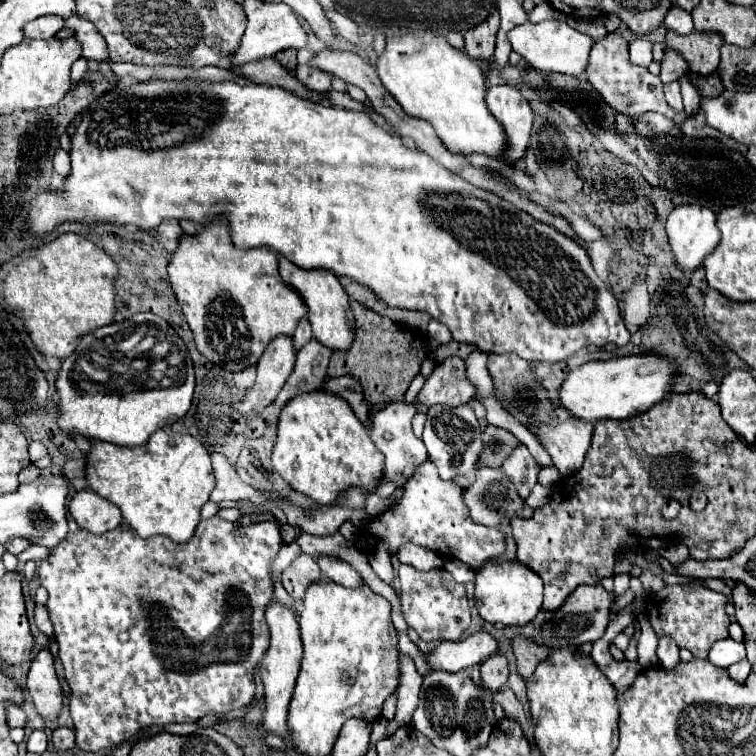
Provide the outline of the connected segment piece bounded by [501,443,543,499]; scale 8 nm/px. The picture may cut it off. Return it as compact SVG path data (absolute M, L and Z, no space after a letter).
M519 443L517 447L513 447L511 455L503 461L501 469L517 485L517 491L521 493L521 497L527 499L527 495L531 493L533 485L537 483L537 475L539 475L539 471L543 467L533 459L533 455L529 453L527 445Z

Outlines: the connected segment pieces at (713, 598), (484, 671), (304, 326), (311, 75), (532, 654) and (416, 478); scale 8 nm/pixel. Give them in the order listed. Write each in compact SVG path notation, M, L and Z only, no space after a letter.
M689 581L677 585L665 585L661 591L651 593L647 599L647 611L653 619L651 625L657 637L671 637L679 645L679 649L689 649L695 657L707 659L711 645L719 639L729 637L727 627L731 623L725 613L727 597L719 591L709 589L703 581Z
M491 655L487 661L481 663L481 681L487 689L499 691L505 681L507 681L509 669L507 669L507 659L503 655Z
M301 317L301 321L297 323L297 329L295 329L295 335L293 335L293 341L295 341L295 347L299 349L299 345L305 345L305 341L309 341L313 335L311 335L311 325L309 325L309 319L307 317Z
M299 65L295 69L295 77L297 77L297 81L301 81L311 91L317 91L317 93L331 91L331 79L333 79L333 75L329 75L327 71L313 69L309 65Z
M517 635L511 639L511 649L515 655L515 663L517 663L517 673L523 679L529 679L537 667L539 661L543 661L549 655L547 647L541 647L537 643L533 643L531 639L525 639L523 635Z
M431 461L417 467L415 473L402 487L404 493L401 501L391 505L385 513L371 519L369 527L365 529L367 545L385 541L389 545L391 555L395 555L395 551L403 543L415 543L431 551L437 551L447 559L455 557L467 563L471 569L483 567L483 563L499 557L505 551L503 533L497 529L473 523L469 517L469 511L465 509L465 503L461 501L463 487L455 485L453 481L443 481L437 475L437 469L433 469Z

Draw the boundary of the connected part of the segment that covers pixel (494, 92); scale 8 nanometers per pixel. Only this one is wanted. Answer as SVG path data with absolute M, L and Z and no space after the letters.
M491 85L485 97L489 111L501 121L507 135L507 159L519 161L527 147L533 125L533 109L521 91L513 85Z

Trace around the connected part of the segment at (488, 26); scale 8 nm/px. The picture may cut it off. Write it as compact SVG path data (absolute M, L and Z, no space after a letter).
M491 9L489 17L465 33L465 51L473 57L493 57L495 35L499 31L499 11Z

